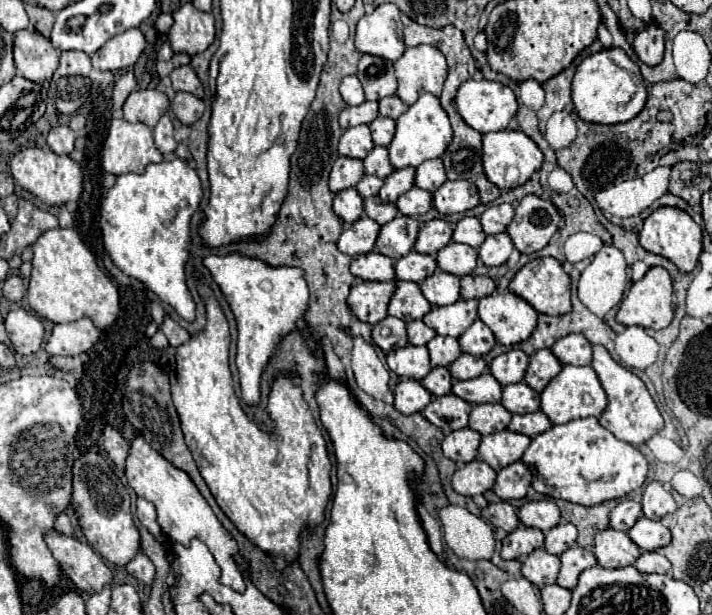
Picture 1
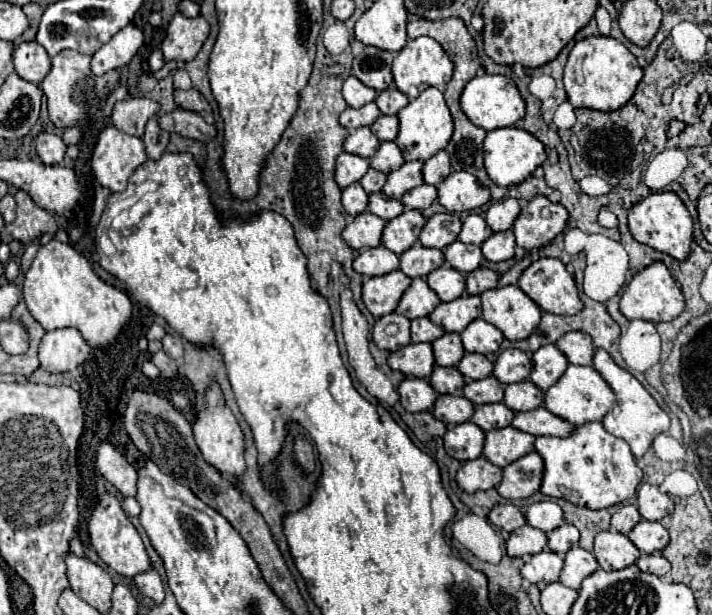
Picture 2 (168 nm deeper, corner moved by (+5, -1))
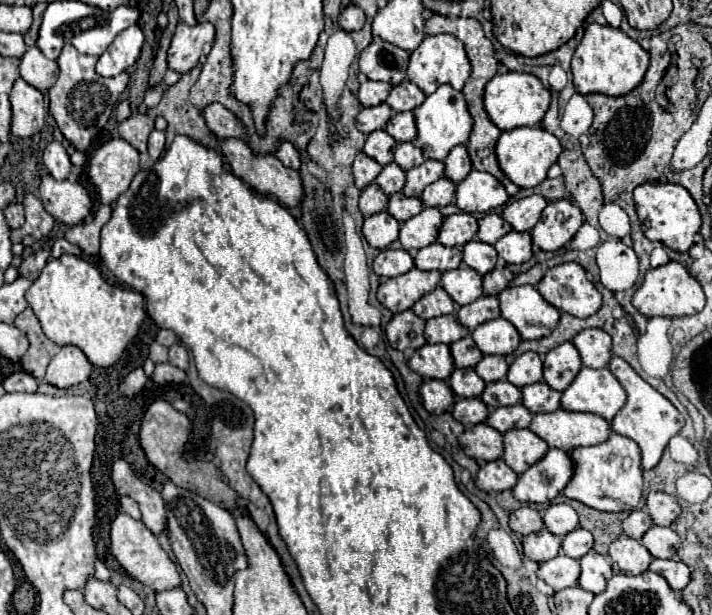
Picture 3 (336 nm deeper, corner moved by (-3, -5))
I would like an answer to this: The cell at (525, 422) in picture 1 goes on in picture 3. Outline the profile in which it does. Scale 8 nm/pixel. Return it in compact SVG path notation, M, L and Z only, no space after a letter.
M558 408L550 414L536 414L530 430L538 434L550 448L596 446L608 440L610 424L606 418L590 412L570 412Z

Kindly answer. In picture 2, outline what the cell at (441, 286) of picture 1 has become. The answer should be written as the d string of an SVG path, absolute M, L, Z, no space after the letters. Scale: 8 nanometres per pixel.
M440 266L436 268L434 272L428 274L426 278L428 286L438 294L438 298L442 302L450 302L450 300L456 300L462 296L464 292L464 276L450 268L450 266Z

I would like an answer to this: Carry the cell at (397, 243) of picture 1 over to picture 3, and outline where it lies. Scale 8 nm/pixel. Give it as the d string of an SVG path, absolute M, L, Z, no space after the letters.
M424 208L418 216L400 224L400 242L404 250L420 250L438 238L444 216L438 208Z

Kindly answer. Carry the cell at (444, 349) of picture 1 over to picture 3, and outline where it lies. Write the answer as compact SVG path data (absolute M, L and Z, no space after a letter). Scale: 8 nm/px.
M470 336L450 344L450 350L452 350L452 358L454 358L456 368L474 368L484 356Z

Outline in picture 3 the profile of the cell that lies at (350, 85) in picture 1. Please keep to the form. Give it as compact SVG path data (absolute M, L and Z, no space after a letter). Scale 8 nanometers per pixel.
M366 80L366 82L360 84L358 100L362 102L362 106L378 106L378 104L382 104L388 98L390 90L392 90L392 86L388 82Z

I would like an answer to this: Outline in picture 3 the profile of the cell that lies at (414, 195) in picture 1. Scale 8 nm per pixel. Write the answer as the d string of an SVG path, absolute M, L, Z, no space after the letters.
M440 178L424 190L422 202L424 202L424 206L442 208L454 200L454 192L456 192L456 184L448 178Z

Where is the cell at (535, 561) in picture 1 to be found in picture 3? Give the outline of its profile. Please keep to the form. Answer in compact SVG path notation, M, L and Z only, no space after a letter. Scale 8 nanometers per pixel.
M558 554L556 558L552 558L540 566L538 576L558 592L558 590L578 584L580 562L574 558L568 558L566 554Z

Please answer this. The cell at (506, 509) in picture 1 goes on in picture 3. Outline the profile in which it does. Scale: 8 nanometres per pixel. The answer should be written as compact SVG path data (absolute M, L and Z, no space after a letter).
M522 506L522 508L518 508L516 512L510 514L510 528L516 534L528 536L532 532L540 532L544 528L544 520L542 520L542 516L534 508Z

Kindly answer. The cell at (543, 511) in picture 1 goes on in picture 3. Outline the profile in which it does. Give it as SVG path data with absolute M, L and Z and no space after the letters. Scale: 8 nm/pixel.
M552 504L544 514L546 528L556 536L566 536L578 526L578 514L568 504Z

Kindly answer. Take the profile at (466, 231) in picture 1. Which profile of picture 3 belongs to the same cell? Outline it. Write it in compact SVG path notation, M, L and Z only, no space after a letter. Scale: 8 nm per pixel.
M488 212L482 220L480 220L480 230L478 230L478 238L482 242L494 244L496 240L500 240L504 234L508 234L512 230L512 226L496 212Z

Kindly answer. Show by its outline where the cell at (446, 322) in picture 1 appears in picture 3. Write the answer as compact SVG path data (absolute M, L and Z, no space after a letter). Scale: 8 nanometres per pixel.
M480 296L478 300L474 300L472 304L466 304L458 310L458 320L460 324L468 326L470 330L474 330L476 326L480 326L482 322L494 320L500 316L500 304L498 304L498 296Z

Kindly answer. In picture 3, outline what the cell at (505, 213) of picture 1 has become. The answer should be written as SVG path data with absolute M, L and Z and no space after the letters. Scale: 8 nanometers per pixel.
M528 196L528 198L520 198L520 200L514 200L510 202L504 212L502 212L502 218L506 222L512 224L514 230L522 232L522 230L532 230L536 226L536 222L540 220L540 214L542 210L546 208L548 200L544 196Z

